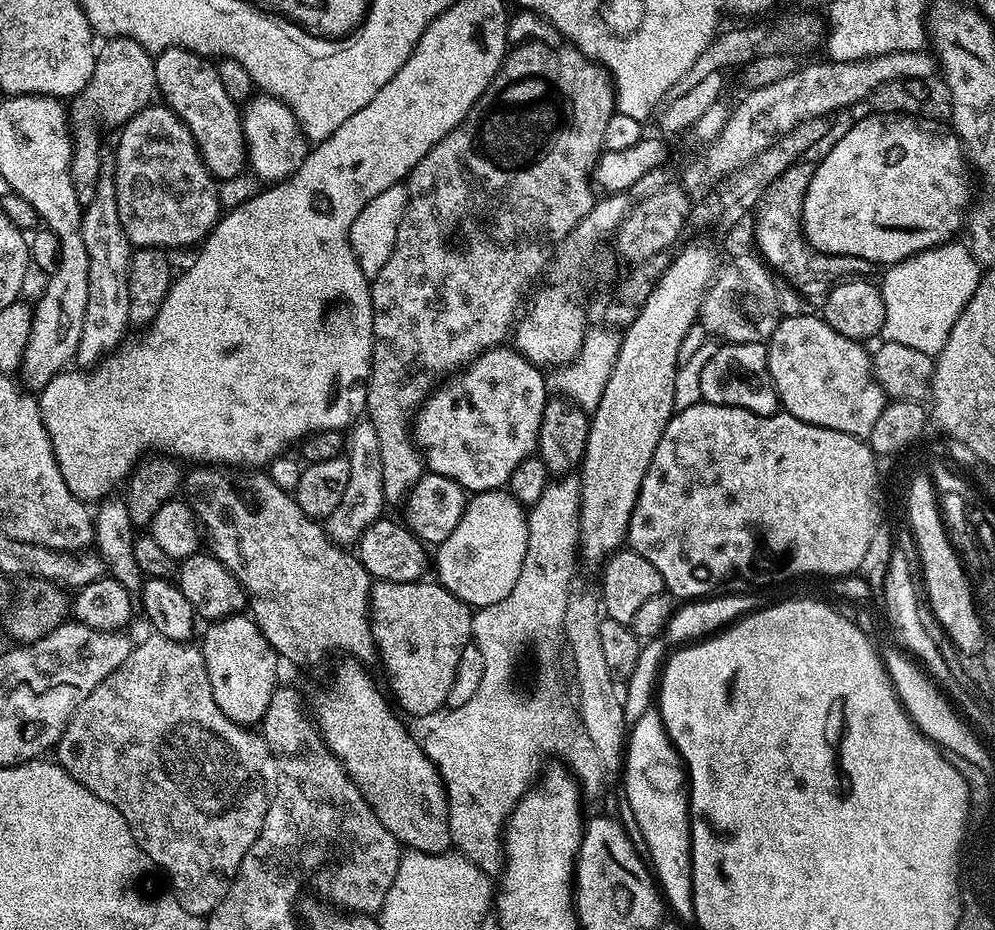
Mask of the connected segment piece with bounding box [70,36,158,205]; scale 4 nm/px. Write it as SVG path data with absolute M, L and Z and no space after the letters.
M114 36L105 39L96 53L96 65L90 82L70 104L72 130L72 166L70 173L81 205L96 197L96 183L100 169L100 123L122 126L135 112L141 112L153 103L157 95L156 61L134 38Z

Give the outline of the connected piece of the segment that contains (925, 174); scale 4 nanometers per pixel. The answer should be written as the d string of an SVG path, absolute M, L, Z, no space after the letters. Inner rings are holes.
M873 111L866 118L847 125L842 138L834 142L825 156L819 157L802 206L804 237L819 252L866 258L874 266L891 266L910 258L915 252L949 243L955 237L952 235L965 227L966 213L974 200L974 176L966 163L959 136L947 123L924 120L919 124L908 115Z

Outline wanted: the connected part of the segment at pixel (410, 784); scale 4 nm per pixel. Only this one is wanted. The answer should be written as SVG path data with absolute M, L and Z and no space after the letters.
M344 662L336 672L336 681L329 692L320 692L316 696L314 719L320 729L320 736L330 751L340 759L340 765L347 770L348 776L358 786L366 798L370 810L394 834L405 849L416 851L447 853L453 847L452 835L448 829L448 795L439 770L430 762L422 747L421 741L408 733L408 728L392 713L388 705L389 697L380 693L378 685L372 681L367 667L356 662Z

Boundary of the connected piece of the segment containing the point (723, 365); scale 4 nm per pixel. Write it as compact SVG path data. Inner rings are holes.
M721 343L713 358L703 367L701 378L703 403L741 408L759 416L775 416L781 411L780 399L768 369L767 343Z

